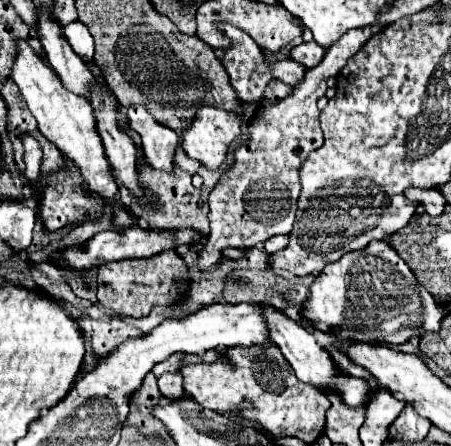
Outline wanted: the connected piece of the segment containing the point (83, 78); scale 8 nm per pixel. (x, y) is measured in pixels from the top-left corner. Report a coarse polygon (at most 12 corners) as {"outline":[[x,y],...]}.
{"outline":[[46,9],[38,37],[52,69],[76,95],[88,97],[92,73]]}

